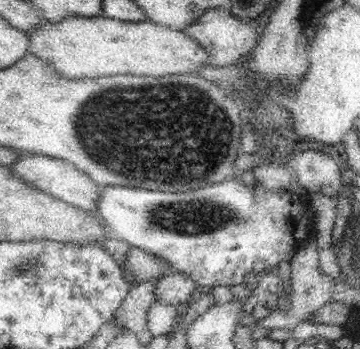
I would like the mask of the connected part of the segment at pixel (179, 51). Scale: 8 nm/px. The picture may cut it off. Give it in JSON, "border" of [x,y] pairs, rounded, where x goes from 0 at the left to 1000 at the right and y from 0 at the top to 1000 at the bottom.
{"border":[[[181,52],[164,69],[125,69],[114,86],[81,97],[86,155],[131,175],[147,198],[183,226],[214,229],[236,223],[286,223],[319,215],[375,218],[464,218],[514,206],[544,206],[564,189],[578,189],[581,152],[533,103],[511,89],[481,86],[425,60],[353,63],[325,54],[286,52]]]}

